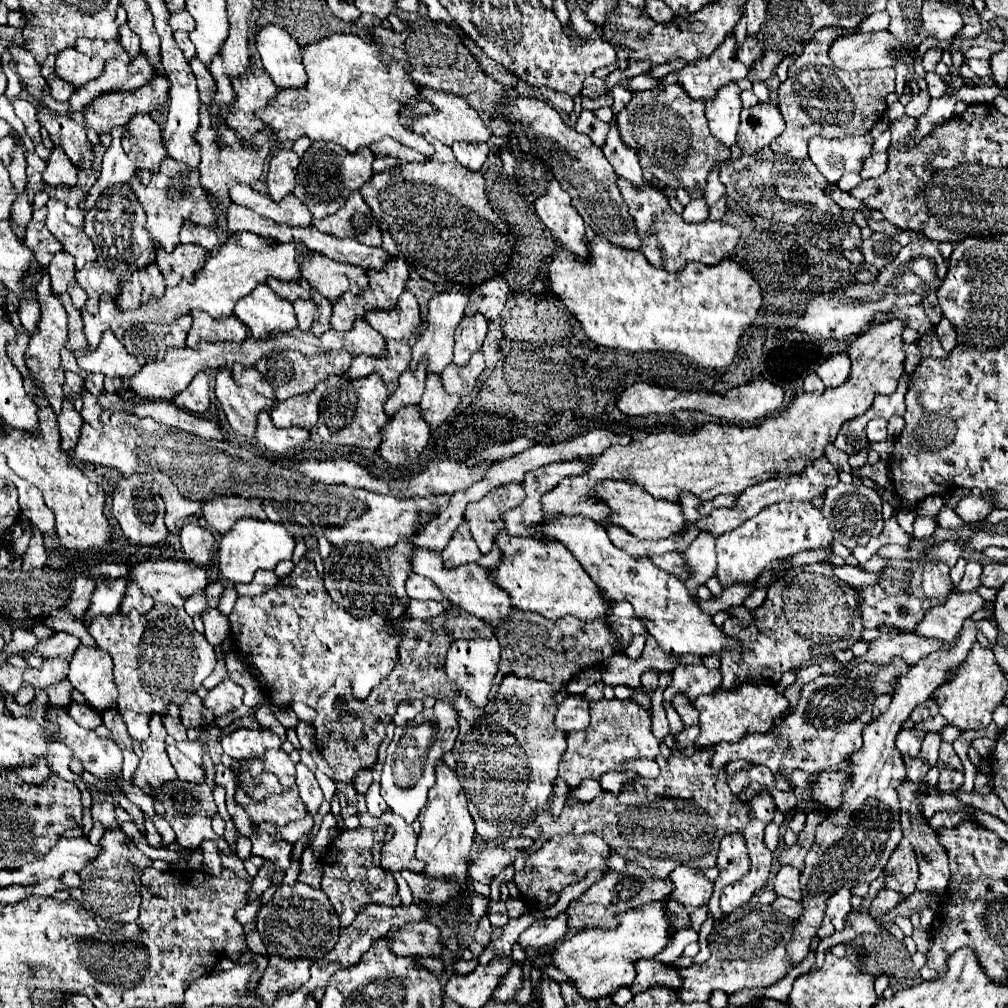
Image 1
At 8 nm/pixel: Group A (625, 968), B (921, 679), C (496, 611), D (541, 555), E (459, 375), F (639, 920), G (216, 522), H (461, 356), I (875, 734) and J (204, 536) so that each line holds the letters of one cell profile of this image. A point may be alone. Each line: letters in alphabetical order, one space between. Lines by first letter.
A F
B I
C
D
E
G
H
J

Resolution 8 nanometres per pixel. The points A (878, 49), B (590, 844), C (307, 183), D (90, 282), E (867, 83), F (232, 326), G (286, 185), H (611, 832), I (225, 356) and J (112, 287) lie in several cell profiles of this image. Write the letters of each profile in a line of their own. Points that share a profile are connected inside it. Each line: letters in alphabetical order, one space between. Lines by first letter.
A
B
C
D J
E
F
G
H
I

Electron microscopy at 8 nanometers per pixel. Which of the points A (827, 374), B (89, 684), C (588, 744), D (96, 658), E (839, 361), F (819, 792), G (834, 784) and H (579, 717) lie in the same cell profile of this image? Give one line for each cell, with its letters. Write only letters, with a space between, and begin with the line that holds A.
A E
B D
C
F G
H

